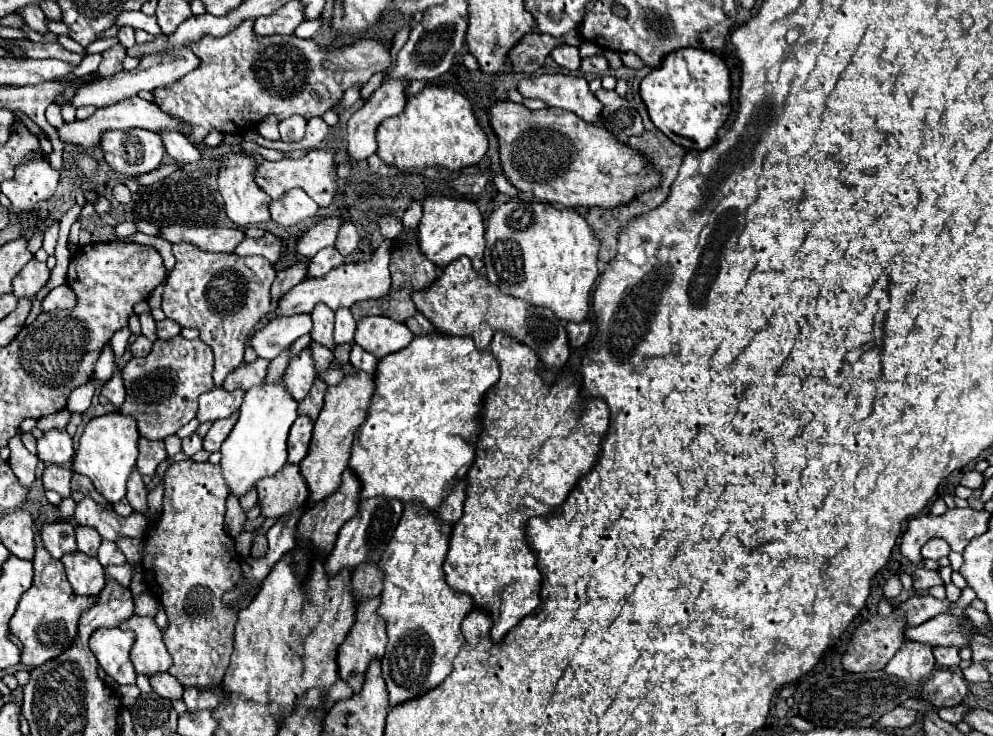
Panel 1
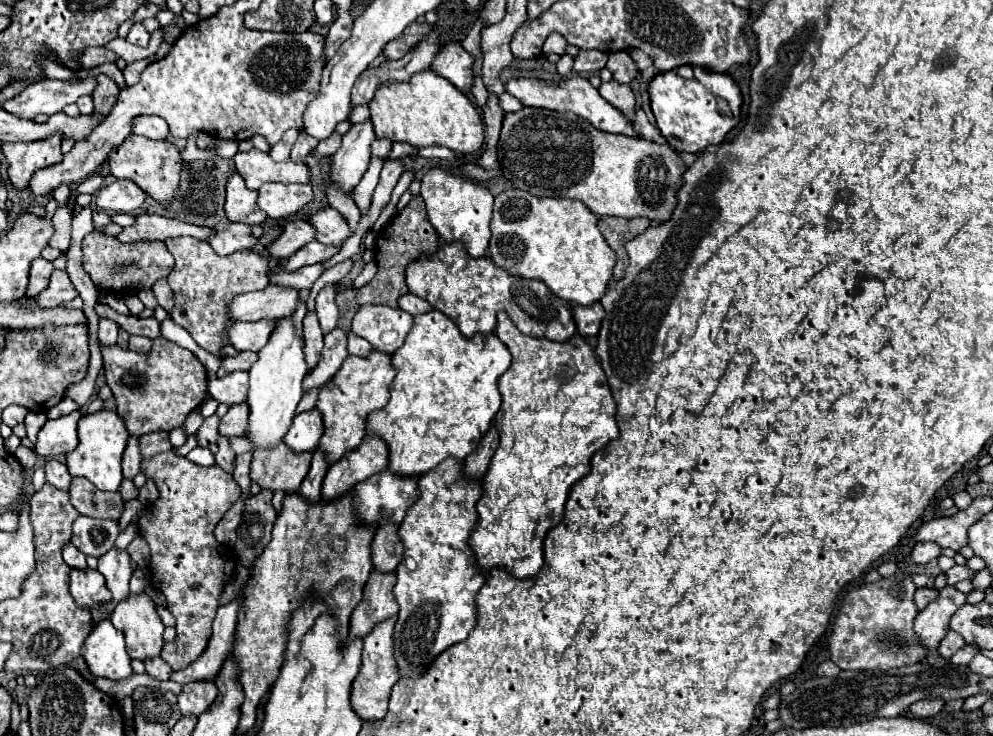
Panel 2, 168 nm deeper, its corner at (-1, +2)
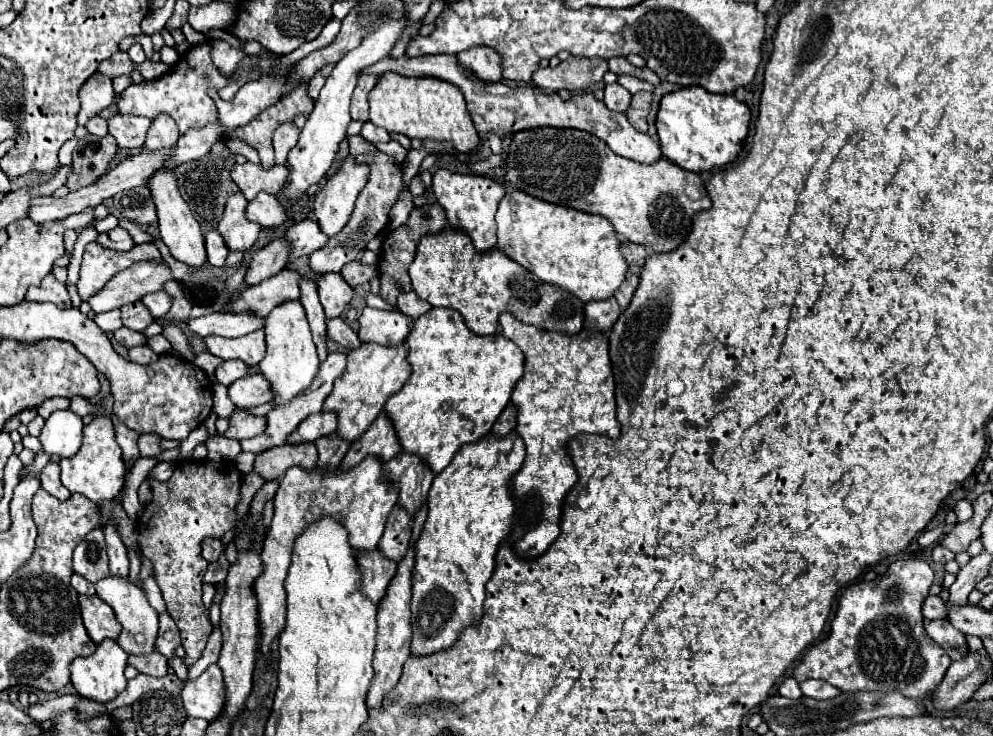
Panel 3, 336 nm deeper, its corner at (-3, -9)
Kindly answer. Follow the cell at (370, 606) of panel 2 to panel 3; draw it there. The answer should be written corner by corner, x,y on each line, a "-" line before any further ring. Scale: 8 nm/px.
374,549
360,551
358,565
362,573
362,589
372,599
372,603
378,605
380,599
386,595
386,587
396,573
396,563
392,559
386,559
380,549

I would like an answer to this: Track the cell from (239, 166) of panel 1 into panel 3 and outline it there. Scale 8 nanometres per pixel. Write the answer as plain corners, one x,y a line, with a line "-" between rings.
242,193
232,195
226,203
222,221
218,223
218,233
222,235
222,239
230,251
250,249
260,233
260,225
246,219
246,215
244,215
246,205
248,205
248,201
244,199

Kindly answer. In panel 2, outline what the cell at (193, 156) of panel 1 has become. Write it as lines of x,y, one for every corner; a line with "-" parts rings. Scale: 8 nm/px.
140,116
134,120
132,126
134,134
148,136
152,140
166,140
168,138
168,124
160,116

